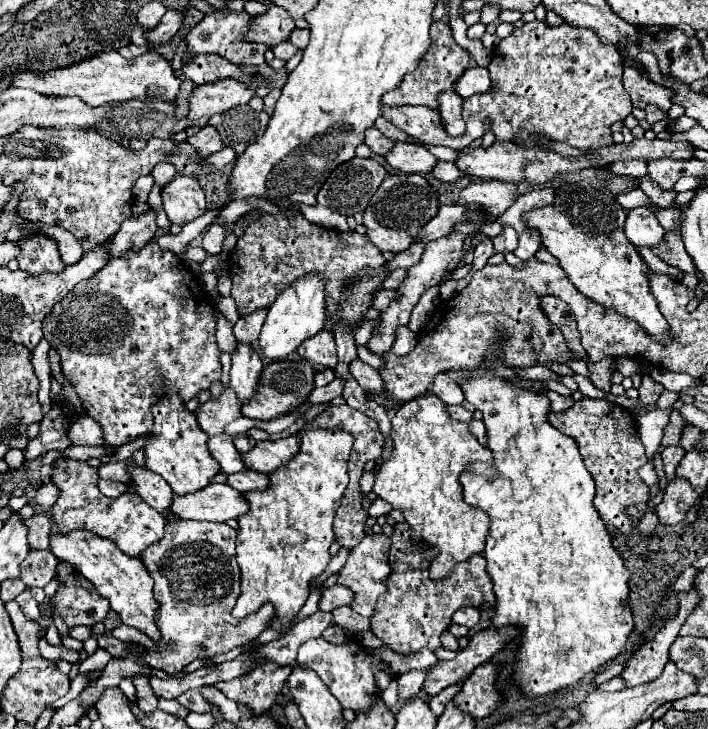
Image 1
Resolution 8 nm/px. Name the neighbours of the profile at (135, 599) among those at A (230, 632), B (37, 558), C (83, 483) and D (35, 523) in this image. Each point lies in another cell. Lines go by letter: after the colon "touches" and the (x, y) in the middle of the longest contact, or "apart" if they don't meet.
A: touches (154, 597)
B: touches (54, 554)
C: touches (99, 536)
D: touches (48, 538)

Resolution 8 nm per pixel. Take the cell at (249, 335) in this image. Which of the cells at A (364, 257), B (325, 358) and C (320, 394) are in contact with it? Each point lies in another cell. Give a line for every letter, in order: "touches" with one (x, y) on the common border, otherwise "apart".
A: touches (254, 312)
B: apart
C: apart

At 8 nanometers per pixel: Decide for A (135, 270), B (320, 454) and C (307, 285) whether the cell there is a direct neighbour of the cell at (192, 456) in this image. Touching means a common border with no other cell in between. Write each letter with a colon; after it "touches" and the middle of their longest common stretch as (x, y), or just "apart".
A: touches (158, 400)
B: apart
C: apart

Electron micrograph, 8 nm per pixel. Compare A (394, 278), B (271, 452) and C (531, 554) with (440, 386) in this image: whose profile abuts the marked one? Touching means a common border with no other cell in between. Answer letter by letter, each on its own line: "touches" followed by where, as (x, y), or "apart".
A: apart
B: apart
C: touches (461, 388)

